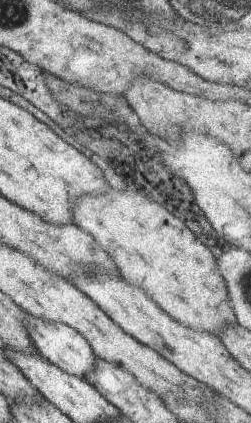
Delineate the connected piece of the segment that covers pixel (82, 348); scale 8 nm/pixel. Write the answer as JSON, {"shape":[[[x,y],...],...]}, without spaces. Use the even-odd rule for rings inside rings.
{"shape":[[[32,316],[27,322],[27,332],[41,357],[63,372],[85,379],[85,374],[95,368],[97,356],[77,330]]]}

